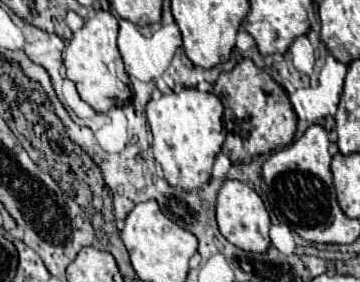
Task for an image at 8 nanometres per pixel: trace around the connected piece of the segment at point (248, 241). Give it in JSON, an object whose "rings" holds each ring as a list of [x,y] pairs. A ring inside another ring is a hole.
{"rings":[[[226,179],[224,185],[218,191],[216,199],[216,221],[220,227],[220,233],[236,247],[244,251],[254,251],[254,253],[264,253],[270,247],[270,237],[268,237],[268,227],[270,227],[270,217],[268,211],[258,197],[254,189],[248,187],[248,183],[236,181],[236,179]]]}

